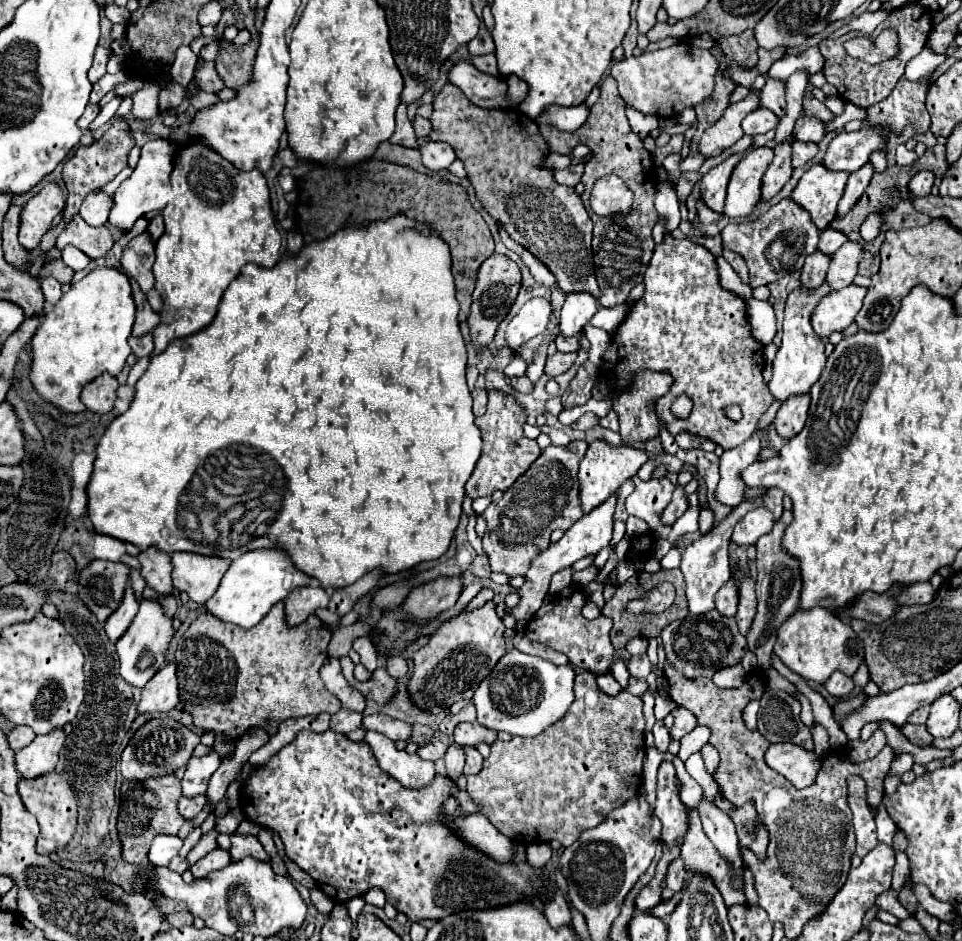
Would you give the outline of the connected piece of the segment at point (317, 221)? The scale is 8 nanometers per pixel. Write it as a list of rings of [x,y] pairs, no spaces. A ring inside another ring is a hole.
[[[368,160],[354,168],[350,176],[336,168],[314,168],[298,178],[296,190],[298,202],[294,204],[294,226],[302,234],[304,244],[326,240],[348,226],[364,228],[372,222],[388,220],[398,212],[418,220],[420,224],[426,224],[432,232],[440,234],[440,238],[450,246],[456,300],[460,302],[458,320],[464,322],[468,318],[476,272],[480,264],[494,252],[494,240],[482,216],[468,202],[462,186],[440,176],[420,174],[406,166]]]

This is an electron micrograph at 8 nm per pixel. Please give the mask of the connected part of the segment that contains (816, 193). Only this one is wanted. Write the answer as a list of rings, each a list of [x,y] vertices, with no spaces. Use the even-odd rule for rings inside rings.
[[[812,164],[798,180],[792,196],[812,218],[818,230],[826,230],[836,216],[848,172],[830,172],[822,164]]]

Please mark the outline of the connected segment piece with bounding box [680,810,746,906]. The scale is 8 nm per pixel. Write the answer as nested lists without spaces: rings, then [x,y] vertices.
[[[692,810],[690,814],[690,830],[686,832],[686,840],[682,844],[682,858],[686,862],[686,868],[690,872],[700,872],[704,876],[712,876],[716,882],[726,906],[734,904],[746,904],[744,892],[740,888],[734,888],[734,878],[730,876],[730,866],[726,860],[722,860],[722,854],[710,844],[708,836],[702,830],[702,824],[698,820],[698,812]]]

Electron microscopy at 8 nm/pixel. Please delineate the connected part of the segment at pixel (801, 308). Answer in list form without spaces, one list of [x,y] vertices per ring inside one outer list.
[[[824,282],[820,288],[816,290],[806,290],[802,286],[798,286],[786,302],[786,316],[784,316],[784,330],[782,330],[782,346],[772,362],[772,380],[768,382],[768,390],[774,396],[774,400],[784,402],[790,396],[798,396],[798,394],[808,394],[812,384],[818,380],[824,364],[826,364],[826,356],[824,356],[824,342],[818,338],[818,334],[812,330],[810,324],[810,314],[812,310],[818,306],[820,298],[826,296],[830,292],[830,286]]]

